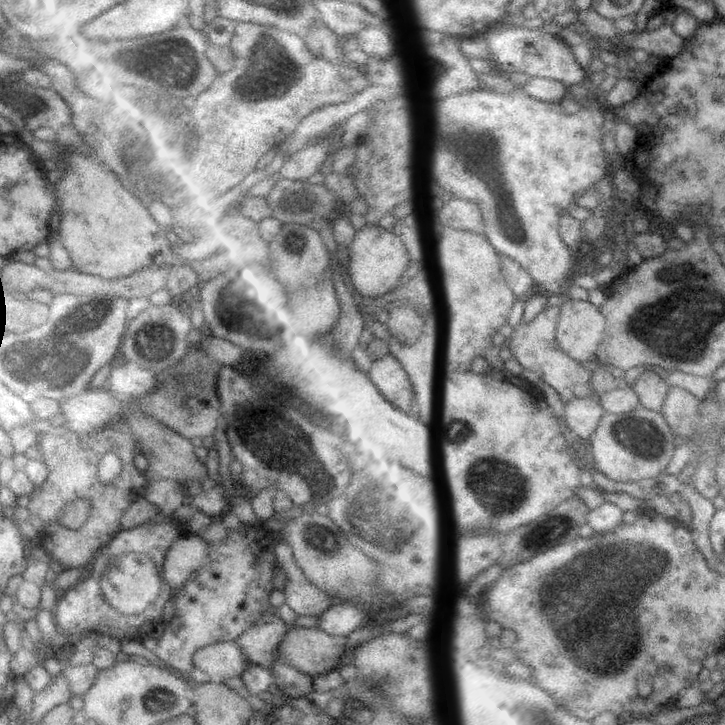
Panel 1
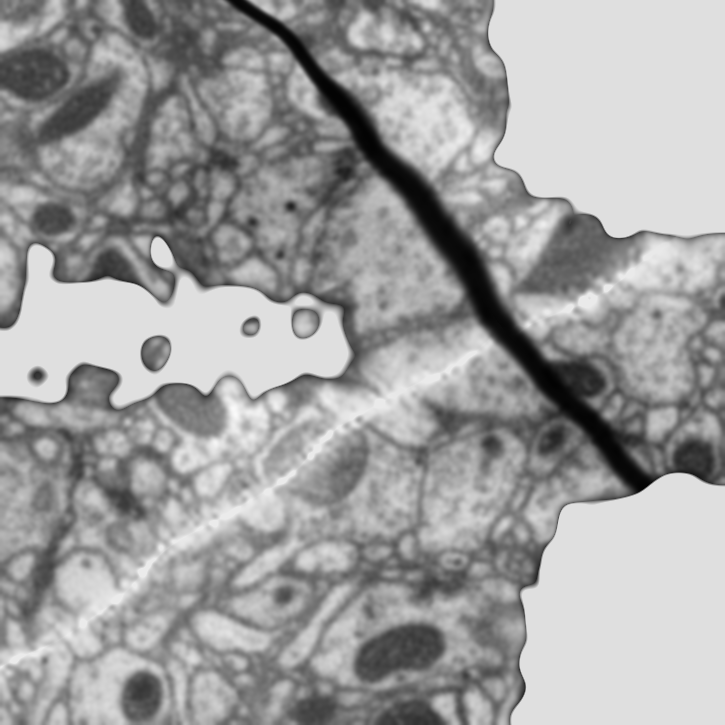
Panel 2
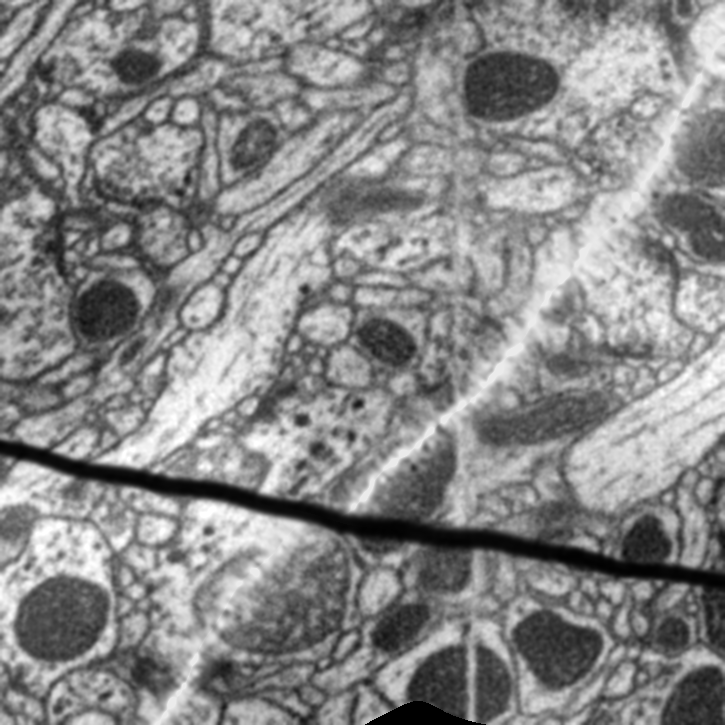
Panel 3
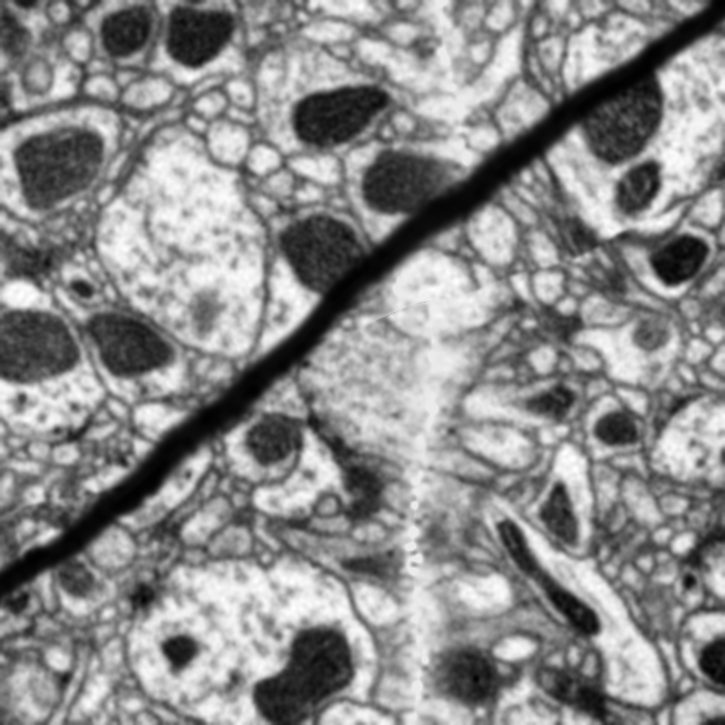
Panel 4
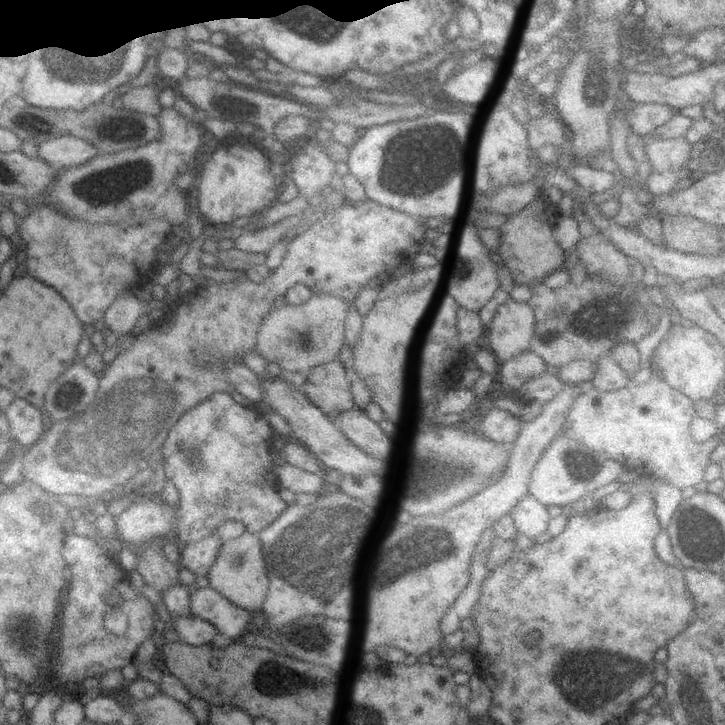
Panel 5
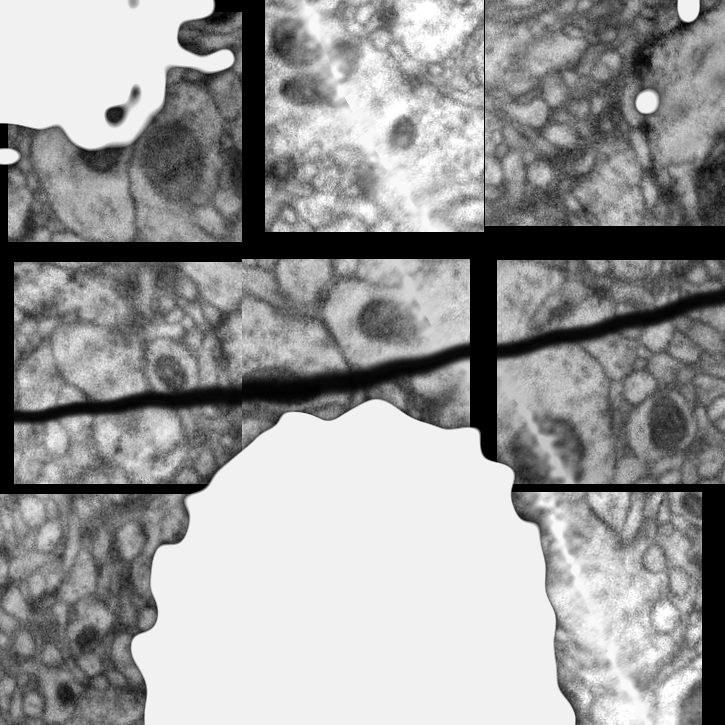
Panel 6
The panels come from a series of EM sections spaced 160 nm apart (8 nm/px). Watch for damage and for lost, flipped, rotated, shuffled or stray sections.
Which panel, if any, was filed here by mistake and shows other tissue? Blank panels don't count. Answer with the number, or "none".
3

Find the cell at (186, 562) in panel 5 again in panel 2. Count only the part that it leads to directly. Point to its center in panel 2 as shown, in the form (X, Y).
(208, 484)

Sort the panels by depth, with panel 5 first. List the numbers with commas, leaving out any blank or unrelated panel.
5, 2, 1, 6, 4

